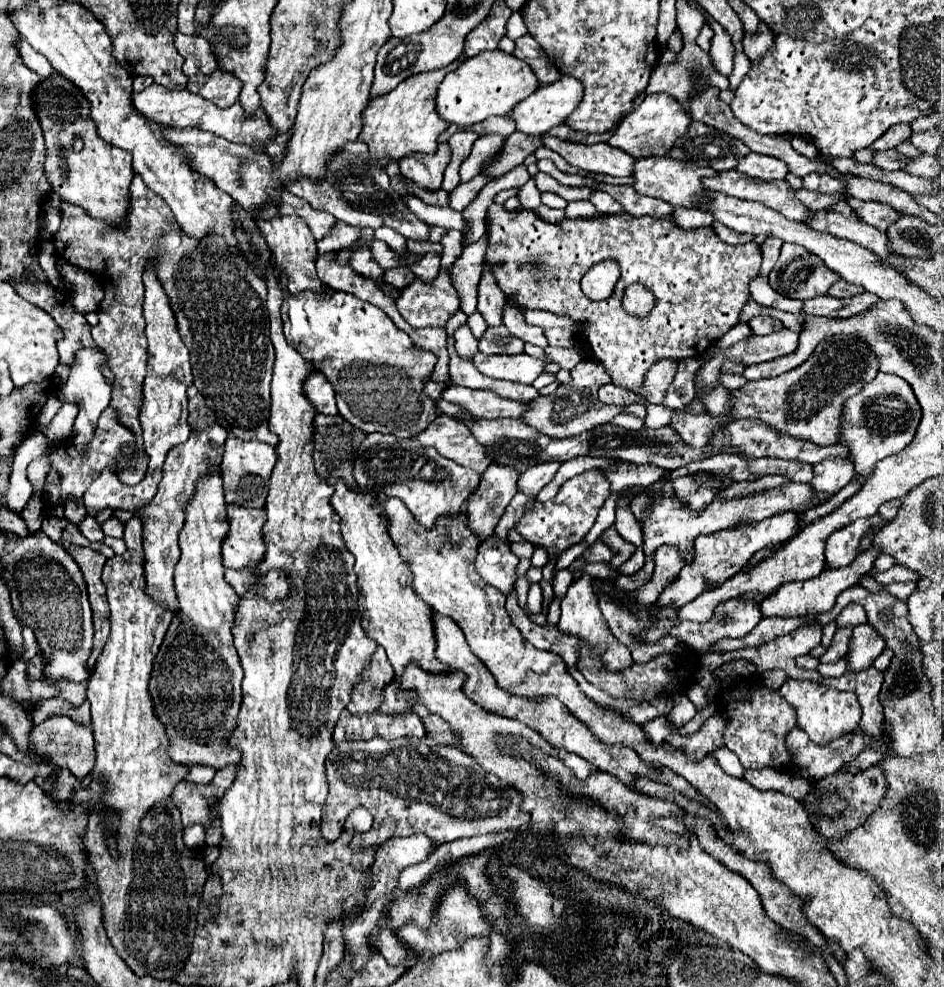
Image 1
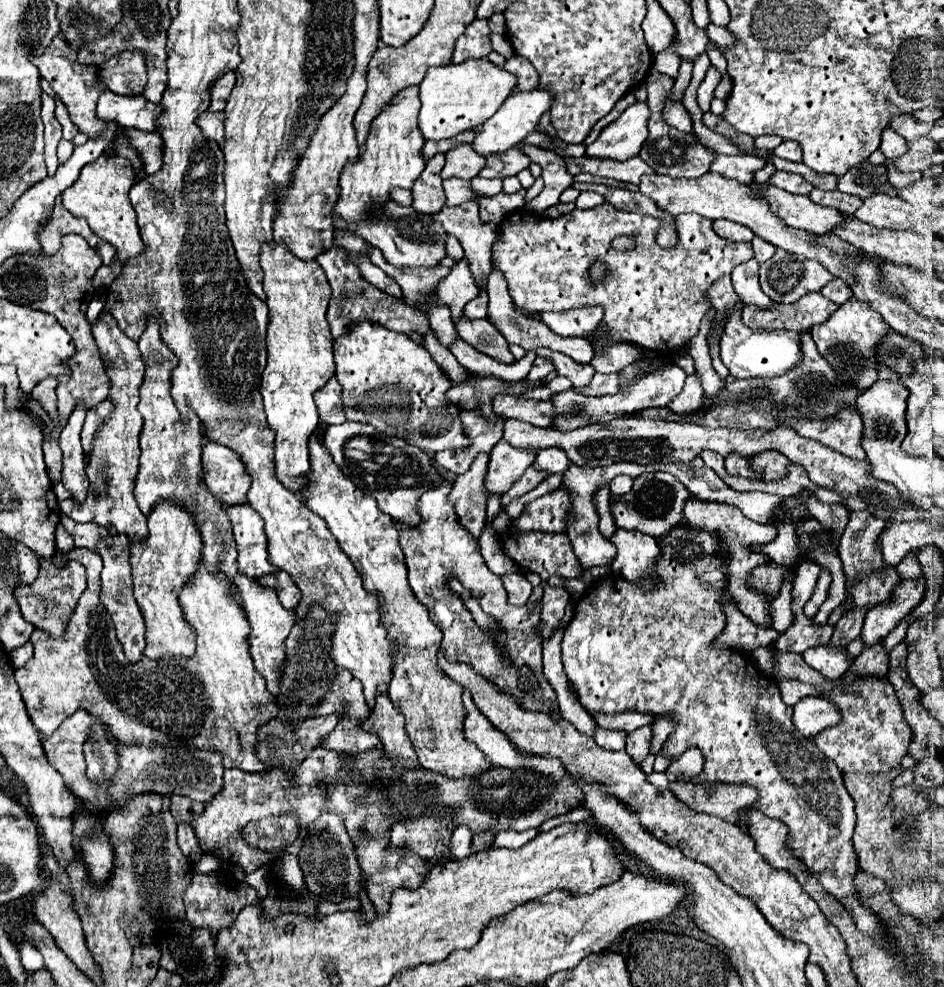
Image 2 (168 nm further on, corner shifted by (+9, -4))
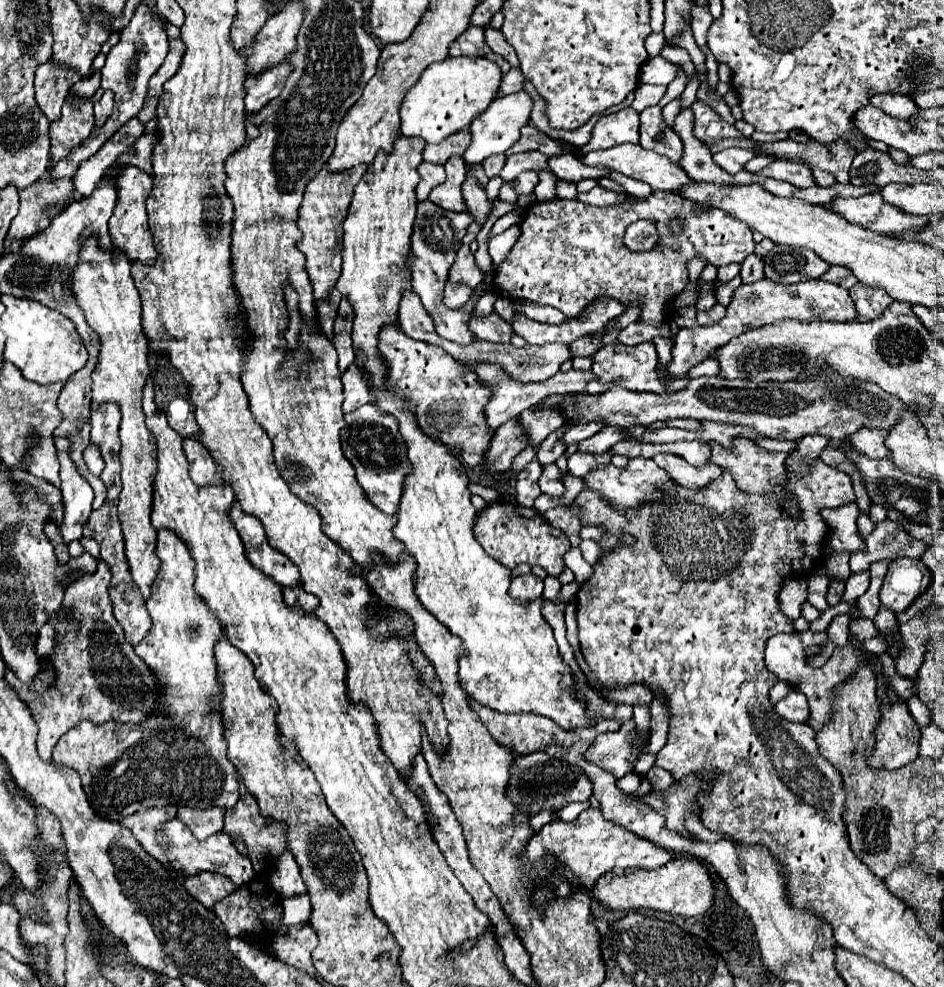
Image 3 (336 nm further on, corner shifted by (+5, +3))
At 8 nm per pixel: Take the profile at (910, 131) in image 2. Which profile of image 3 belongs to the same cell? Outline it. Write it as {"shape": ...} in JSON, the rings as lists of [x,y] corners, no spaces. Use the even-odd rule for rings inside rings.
{"shape":[[[876,94],[872,96],[872,104],[880,110],[884,110],[886,114],[900,118],[900,120],[912,120],[918,116],[918,106],[914,104],[914,100],[910,96],[902,96],[902,94]]]}

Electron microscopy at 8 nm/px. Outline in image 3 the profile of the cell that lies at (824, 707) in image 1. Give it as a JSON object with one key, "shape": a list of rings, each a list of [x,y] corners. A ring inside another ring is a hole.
{"shape":[[[792,690],[786,698],[782,698],[776,704],[776,712],[792,722],[808,722],[810,718],[810,706],[808,698],[800,690]]]}

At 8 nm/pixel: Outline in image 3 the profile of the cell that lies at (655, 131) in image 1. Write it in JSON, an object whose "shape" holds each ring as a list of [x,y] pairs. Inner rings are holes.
{"shape":[[[624,108],[614,114],[606,114],[596,122],[592,138],[586,146],[582,146],[581,152],[588,154],[592,151],[606,150],[624,142],[638,144],[638,130],[640,118],[634,108]]]}

